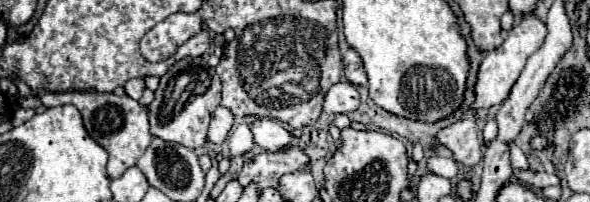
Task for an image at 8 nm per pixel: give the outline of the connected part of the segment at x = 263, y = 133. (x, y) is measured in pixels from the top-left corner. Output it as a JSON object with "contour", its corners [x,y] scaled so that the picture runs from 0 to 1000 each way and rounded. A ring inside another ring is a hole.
{"contour":[[[453,579],[429,589],[422,609],[422,639],[429,658],[432,718],[449,748],[473,748],[493,708],[493,658],[466,589],[453,589]]]}

